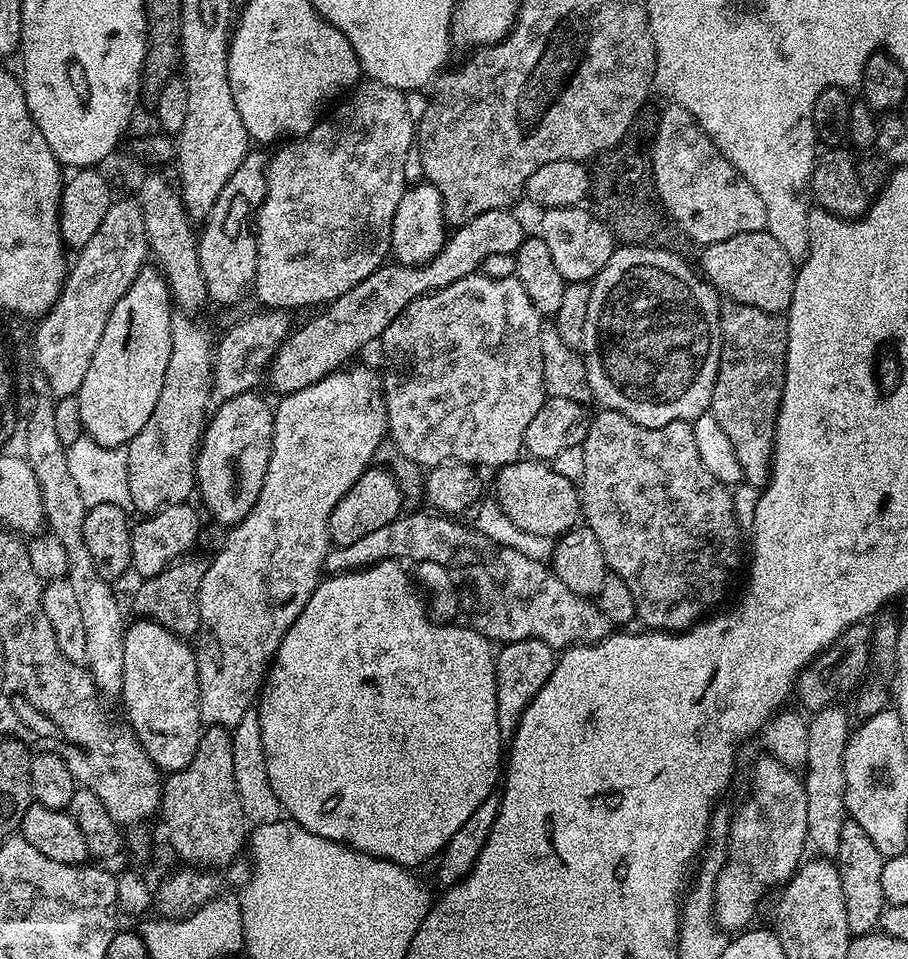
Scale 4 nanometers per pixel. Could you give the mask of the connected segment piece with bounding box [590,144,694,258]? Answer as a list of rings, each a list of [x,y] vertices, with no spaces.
[[[624,144],[620,151],[612,152],[612,156],[604,156],[604,160],[600,160],[600,168],[596,168],[596,174],[600,174],[598,190],[590,190],[590,204],[594,214],[621,245],[657,248],[681,258],[691,257],[694,241],[668,213],[668,207],[656,189],[654,174],[649,174],[648,166],[644,152],[640,152],[640,144]]]

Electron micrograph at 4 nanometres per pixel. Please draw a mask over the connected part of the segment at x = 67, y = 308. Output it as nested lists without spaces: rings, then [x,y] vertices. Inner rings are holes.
[[[113,199],[110,210],[106,210],[106,218],[102,218],[102,226],[86,246],[75,253],[71,261],[68,277],[60,289],[60,296],[50,311],[39,321],[36,328],[36,364],[42,375],[48,379],[47,391],[53,397],[76,396],[82,386],[82,378],[86,378],[86,370],[90,370],[90,358],[94,358],[94,350],[98,350],[98,342],[102,342],[102,330],[106,330],[106,322],[110,322],[110,310],[118,306],[118,298],[130,290],[134,278],[145,268],[149,259],[148,235],[142,222],[142,210],[139,199]]]

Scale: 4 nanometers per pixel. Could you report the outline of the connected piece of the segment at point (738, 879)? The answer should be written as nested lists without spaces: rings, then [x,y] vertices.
[[[767,754],[752,768],[752,788],[748,801],[730,820],[728,830],[728,861],[716,879],[712,914],[715,927],[736,934],[753,923],[756,903],[768,888],[787,884],[792,873],[805,859],[808,831],[806,830],[806,794],[804,781],[793,769]]]

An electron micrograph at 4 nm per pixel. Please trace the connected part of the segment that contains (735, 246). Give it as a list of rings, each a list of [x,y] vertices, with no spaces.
[[[766,230],[734,234],[734,238],[714,242],[701,252],[704,252],[700,256],[700,264],[705,272],[703,275],[717,293],[758,310],[787,313],[794,294],[797,265]]]

